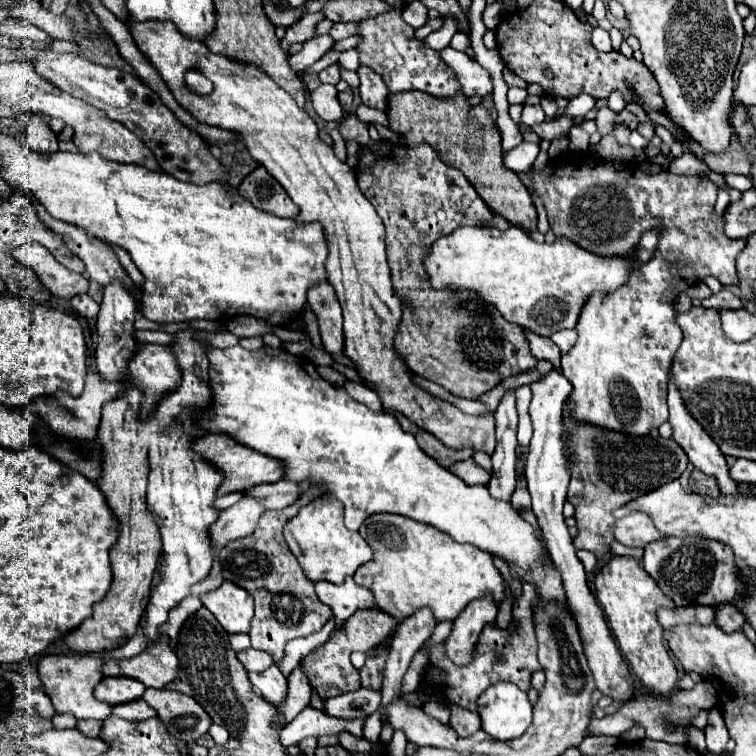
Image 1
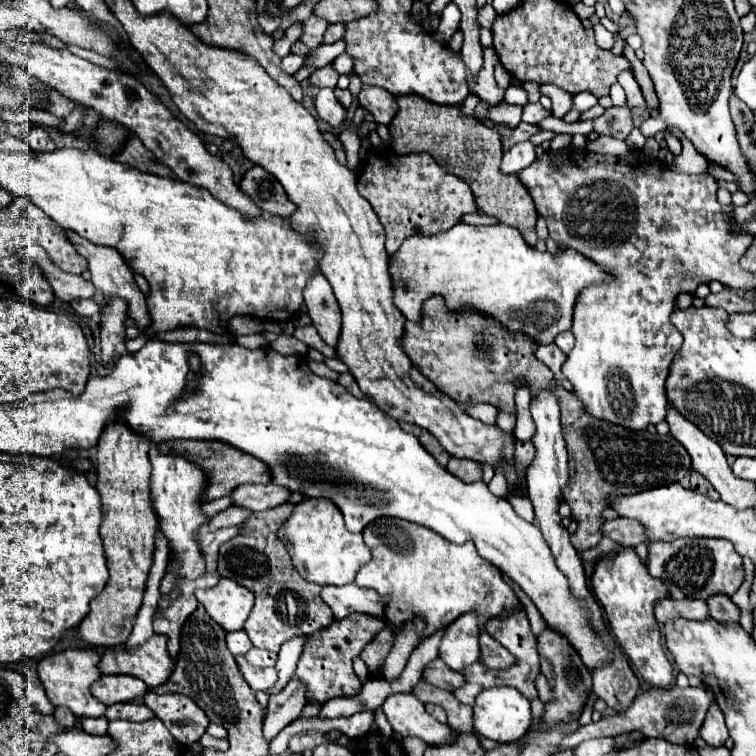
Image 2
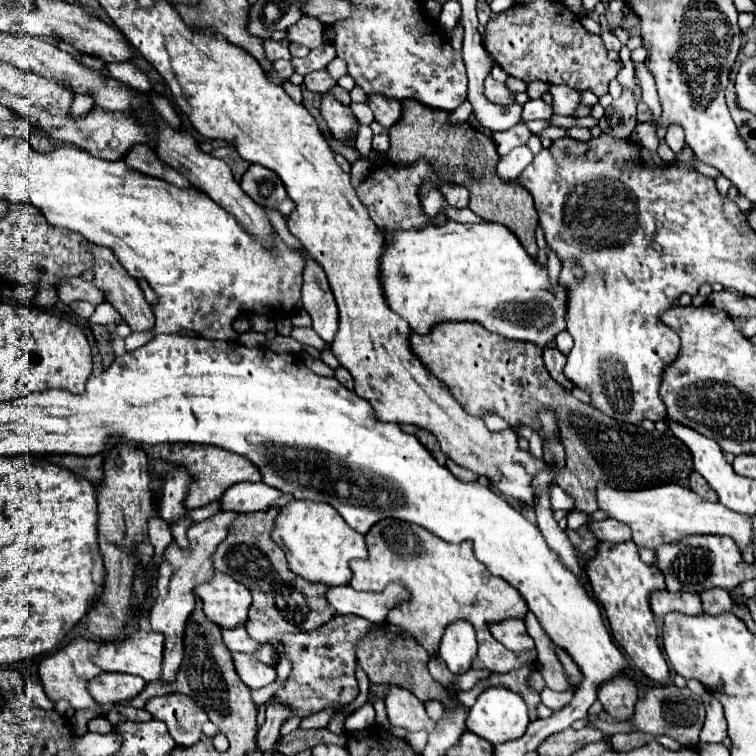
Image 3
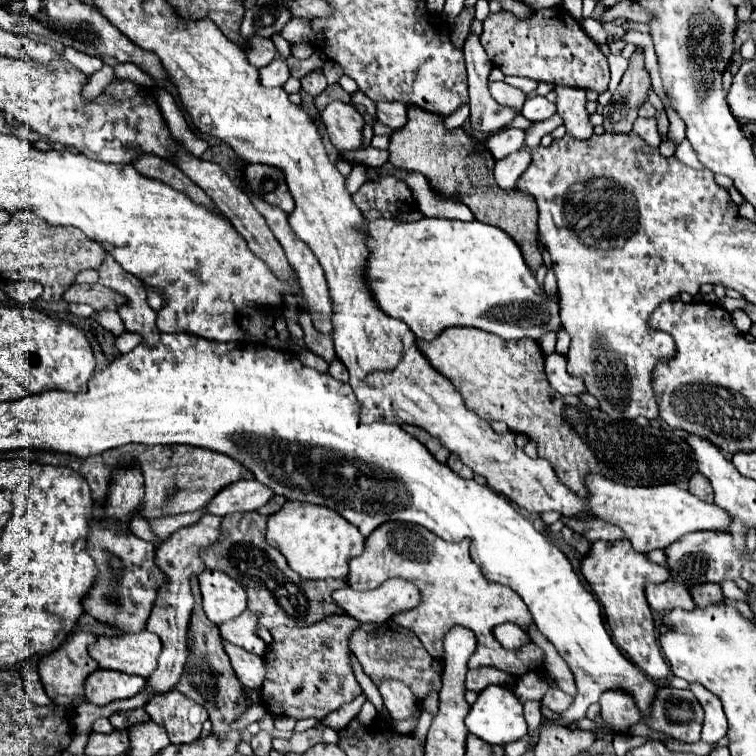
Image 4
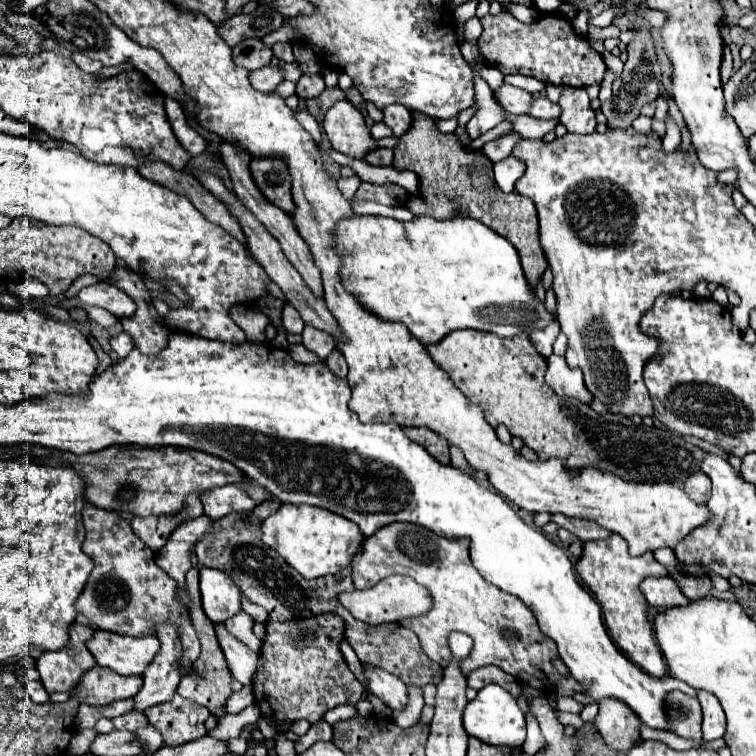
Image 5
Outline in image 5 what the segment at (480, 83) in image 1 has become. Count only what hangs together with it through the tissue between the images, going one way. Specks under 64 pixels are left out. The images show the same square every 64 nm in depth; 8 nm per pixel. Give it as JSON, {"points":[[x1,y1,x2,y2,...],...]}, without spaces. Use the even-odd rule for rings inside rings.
{"points":[[502,84,496,90,496,98,498,98,498,104,512,114,526,114,526,110,532,102,532,94,528,94,522,88,510,86,510,84]]}

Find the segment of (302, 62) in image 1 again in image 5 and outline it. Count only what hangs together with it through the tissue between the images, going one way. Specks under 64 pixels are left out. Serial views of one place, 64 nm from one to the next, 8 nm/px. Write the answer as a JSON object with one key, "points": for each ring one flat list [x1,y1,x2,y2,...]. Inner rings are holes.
{"points":[[270,64,266,68,250,72,250,78,252,78,256,90,262,90,262,92,276,90,276,86,284,80,284,70,278,64]]}

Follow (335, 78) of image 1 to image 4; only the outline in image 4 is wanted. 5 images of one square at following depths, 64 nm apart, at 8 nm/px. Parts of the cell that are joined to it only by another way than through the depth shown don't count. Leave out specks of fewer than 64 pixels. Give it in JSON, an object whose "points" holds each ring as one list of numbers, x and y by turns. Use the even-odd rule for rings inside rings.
{"points":[[320,70,306,74,300,82,302,82,302,90,308,92,310,96,318,96,318,94,322,94,322,92,326,90,326,86,328,86,326,76,324,76]]}

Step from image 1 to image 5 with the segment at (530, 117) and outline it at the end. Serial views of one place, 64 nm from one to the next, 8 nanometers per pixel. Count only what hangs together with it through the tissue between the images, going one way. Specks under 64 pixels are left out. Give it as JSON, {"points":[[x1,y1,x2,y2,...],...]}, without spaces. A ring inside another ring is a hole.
{"points":[[546,96,534,98,528,110,528,116,532,118,540,118,540,120,550,120,550,118,558,118,558,104,550,102]]}

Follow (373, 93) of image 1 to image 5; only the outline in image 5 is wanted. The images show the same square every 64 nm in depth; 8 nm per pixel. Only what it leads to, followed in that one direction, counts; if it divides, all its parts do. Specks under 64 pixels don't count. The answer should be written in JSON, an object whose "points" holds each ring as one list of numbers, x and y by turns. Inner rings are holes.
{"points":[[402,104,386,106,382,110,382,114,384,114,384,118,382,118,384,124,388,128,392,128,394,136,400,136,402,132,406,132,410,128,410,124,412,124,412,112,406,110,406,106,402,106]]}

